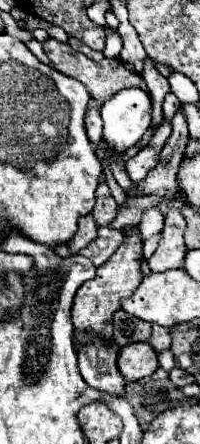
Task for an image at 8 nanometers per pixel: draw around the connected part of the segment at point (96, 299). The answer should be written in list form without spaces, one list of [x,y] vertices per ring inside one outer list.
[[[138,225],[124,227],[124,243],[116,249],[116,253],[104,265],[98,267],[96,277],[92,281],[86,281],[74,297],[72,319],[74,319],[74,327],[76,327],[76,335],[74,335],[76,347],[78,347],[78,333],[80,331],[92,331],[96,335],[102,335],[104,339],[112,339],[112,315],[114,315],[114,311],[120,309],[122,299],[130,297],[132,291],[142,281],[140,259],[142,259],[142,239],[140,239]]]

